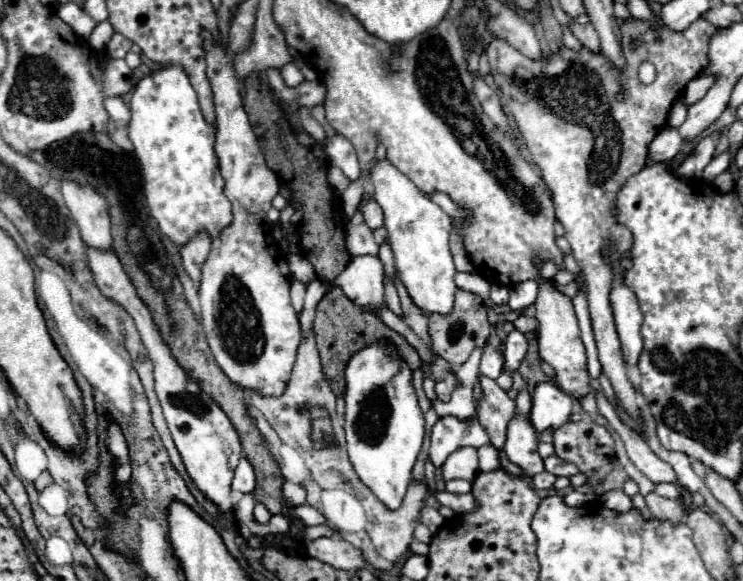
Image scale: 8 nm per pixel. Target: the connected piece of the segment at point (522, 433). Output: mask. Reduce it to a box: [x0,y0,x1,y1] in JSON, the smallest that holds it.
[505,388,545,476]

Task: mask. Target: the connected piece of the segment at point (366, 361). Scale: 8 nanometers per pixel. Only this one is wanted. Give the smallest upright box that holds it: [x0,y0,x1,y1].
[345,342,425,510]

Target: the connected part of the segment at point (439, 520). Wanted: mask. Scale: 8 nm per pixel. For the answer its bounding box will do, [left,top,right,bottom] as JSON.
[421,506,445,534]

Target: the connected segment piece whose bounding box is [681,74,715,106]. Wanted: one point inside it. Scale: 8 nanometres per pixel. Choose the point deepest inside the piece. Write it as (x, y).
(696, 89)

